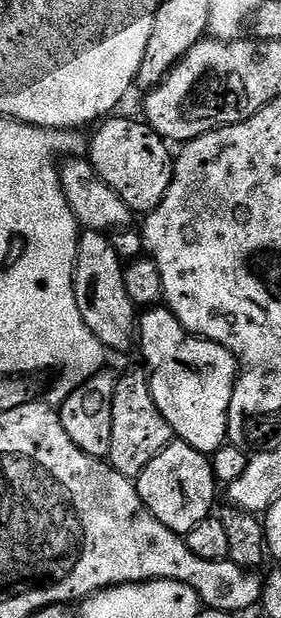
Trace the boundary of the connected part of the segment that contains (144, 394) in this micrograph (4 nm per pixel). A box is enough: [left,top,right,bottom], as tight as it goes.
[109,374,173,481]

